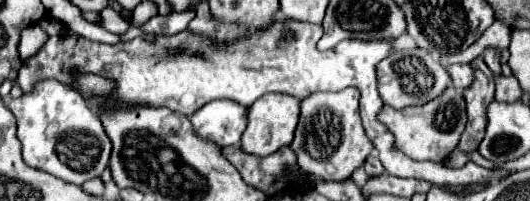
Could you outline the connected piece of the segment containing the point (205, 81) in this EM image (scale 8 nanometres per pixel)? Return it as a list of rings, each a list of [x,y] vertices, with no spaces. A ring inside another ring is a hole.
[[[43,17],[39,23],[45,27],[49,41],[19,69],[17,83],[21,91],[35,91],[35,83],[43,79],[59,79],[59,83],[63,83],[65,87],[79,91],[75,87],[75,71],[111,79],[115,81],[115,89],[111,93],[113,101],[107,103],[99,97],[85,97],[87,107],[91,107],[97,117],[101,117],[101,113],[107,109],[123,111],[139,105],[167,107],[175,113],[193,115],[205,103],[215,99],[229,99],[243,107],[249,107],[265,93],[287,93],[291,97],[303,99],[313,91],[341,91],[345,87],[357,87],[361,91],[363,127],[367,131],[367,137],[373,141],[379,161],[383,163],[387,173],[395,177],[423,179],[433,185],[489,185],[491,181],[499,181],[511,175],[507,169],[485,169],[475,165],[473,161],[467,161],[459,169],[451,169],[435,161],[419,163],[403,155],[395,147],[395,137],[391,137],[387,127],[377,121],[383,103],[379,99],[375,81],[375,67],[389,55],[391,41],[345,39],[329,51],[319,51],[317,41],[323,35],[321,25],[279,19],[279,23],[271,23],[267,31],[259,31],[259,35],[245,35],[235,43],[215,43],[205,35],[185,29],[175,35],[159,35],[155,37],[155,41],[137,37],[127,43],[103,45],[81,39],[53,17],[49,17],[49,21]]]

